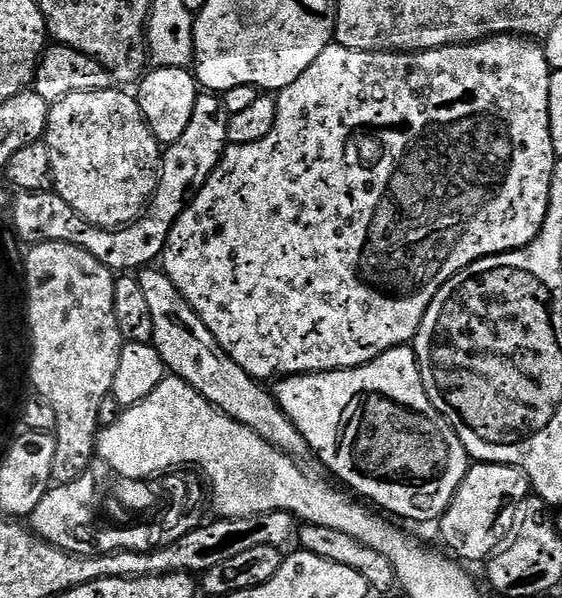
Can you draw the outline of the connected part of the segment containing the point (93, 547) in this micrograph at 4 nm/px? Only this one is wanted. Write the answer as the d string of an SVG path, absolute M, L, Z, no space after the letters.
M84 473L72 483L52 486L41 497L37 509L29 517L29 526L39 538L70 555L98 555L109 551L147 551L147 535L143 531L127 531L126 526L107 527L99 531L95 516L95 479Z

